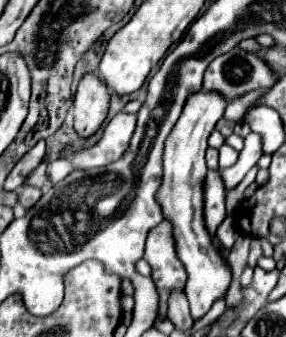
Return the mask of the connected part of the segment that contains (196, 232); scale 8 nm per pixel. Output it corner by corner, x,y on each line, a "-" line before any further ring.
200,91
200,93
194,93
194,95
188,97
180,119
176,121
172,133
166,139
164,157
162,157
162,183
160,183
160,189
156,193
156,201
162,209
162,215
172,225
172,235
174,235
174,241
176,241
178,259
182,261
182,265
186,269
186,275
188,275
184,293
190,301
190,311
192,311
194,319
208,313
208,309
212,307
214,301
218,301
220,297
226,297
226,291
232,283
232,269
226,263
226,259
220,255
216,243
214,243
214,237
208,233
206,223
204,223
204,179
206,179
206,173
208,173
208,167
206,167
206,161
204,161
204,153
208,149
206,141
208,141
208,135
214,131
216,123
222,119
224,107
226,107
226,99
218,93

